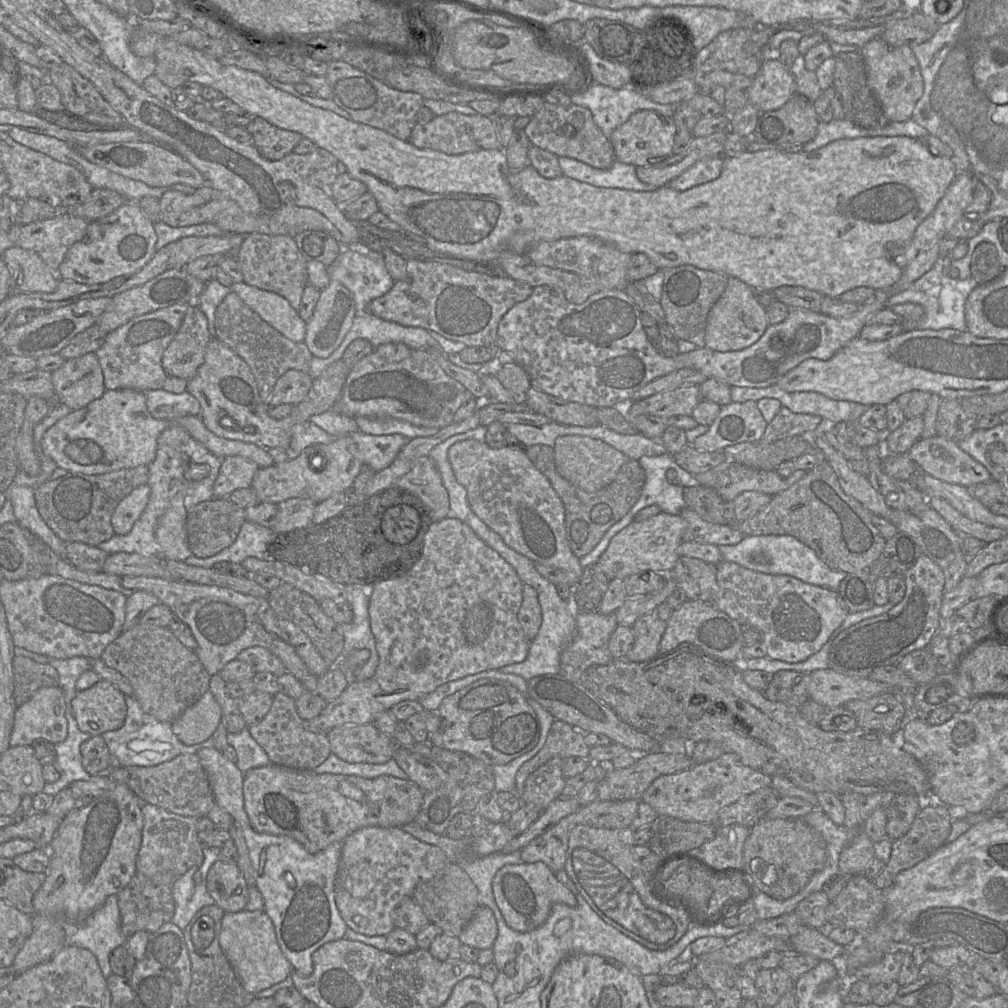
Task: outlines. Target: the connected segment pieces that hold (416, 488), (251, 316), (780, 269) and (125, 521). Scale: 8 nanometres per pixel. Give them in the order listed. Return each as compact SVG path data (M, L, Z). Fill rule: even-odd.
M429 456L417 458L411 469L398 479L396 486L417 494L428 507L432 521L447 517L450 506L448 492Z
M234 291L219 304L215 312L216 338L230 347L250 367L260 399L268 405L277 379L289 369L308 372L312 354L304 342L294 342L264 321Z
M137 29L135 31L130 42L130 49L139 57L154 57L157 64L165 66L171 73L186 76L187 81L197 82L202 86L210 86L219 90L226 98L239 105L246 113L261 117L278 128L300 133L304 138L310 139L316 147L329 151L345 164L347 173L351 177L366 185L367 191L376 199L379 211L397 223L402 231L420 237L429 248L437 252L476 262L491 262L503 251L513 251L517 254L522 254L532 245L541 241L554 241L574 236L590 236L611 244L625 253L644 253L659 270L691 265L702 270L713 271L728 276L727 287L710 309L705 328L705 347L719 352L739 351L753 345L761 338L769 326L766 309L758 302L751 288L772 292L781 286L797 286L817 291L831 298L837 298L846 291L862 286L871 287L875 290L891 289L901 278L903 269L890 256L887 250L887 244L895 243L896 246L908 247L916 228L933 212L957 175L957 169L951 159L932 155L920 139L914 139L908 136L876 136L840 139L815 151L801 151L798 153L785 153L771 150L756 153L745 151L736 157L725 158L722 172L717 179L685 191L676 191L668 185L650 192L597 187L570 178L564 174L555 178L545 178L531 164L522 170L512 170L508 165L503 148L471 151L462 154L446 154L432 149L419 149L409 141L403 141L384 130L346 119L333 111L313 106L290 93L277 89L257 72L234 65L222 64L219 59L207 56L190 46L180 44L168 38L168 36L160 36L145 29Z
M144 484L135 488L120 501L111 517L115 534L125 535L131 531L148 504L150 491L149 485Z

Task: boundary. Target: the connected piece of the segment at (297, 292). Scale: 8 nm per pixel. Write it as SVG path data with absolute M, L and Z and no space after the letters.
M250 233L245 236L236 260L246 284L275 292L286 298L295 310L299 310L303 291L308 285L308 262L300 253L293 236Z

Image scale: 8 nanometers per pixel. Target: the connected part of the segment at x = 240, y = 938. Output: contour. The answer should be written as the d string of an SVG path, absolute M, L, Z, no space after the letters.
M265 911L228 912L222 919L220 947L244 989L252 994L284 981L293 967L282 953L274 925Z

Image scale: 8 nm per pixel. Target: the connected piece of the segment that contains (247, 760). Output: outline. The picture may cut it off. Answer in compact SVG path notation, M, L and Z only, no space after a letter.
M248 727L239 733L227 733L227 742L237 752L237 767L246 773L250 769L271 764L264 749L251 736Z

